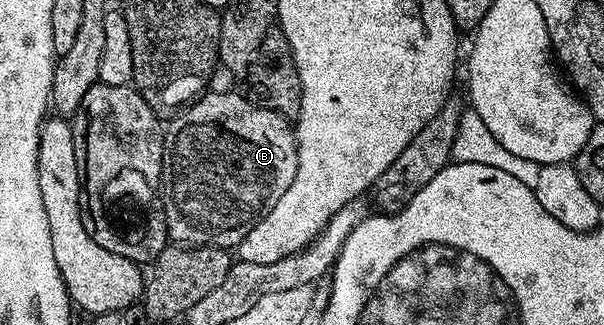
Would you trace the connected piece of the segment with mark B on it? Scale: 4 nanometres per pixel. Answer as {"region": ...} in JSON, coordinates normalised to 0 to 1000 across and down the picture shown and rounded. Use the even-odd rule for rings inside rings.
{"region":[[[349,283],[313,317],[291,351],[300,357],[275,382],[272,508],[265,526],[268,649],[280,729],[293,754],[384,769],[389,751],[422,717],[425,683],[447,658],[447,646],[460,634],[460,609],[480,585],[493,523],[490,409],[478,360],[462,357],[454,338],[419,314],[409,292]]]}

